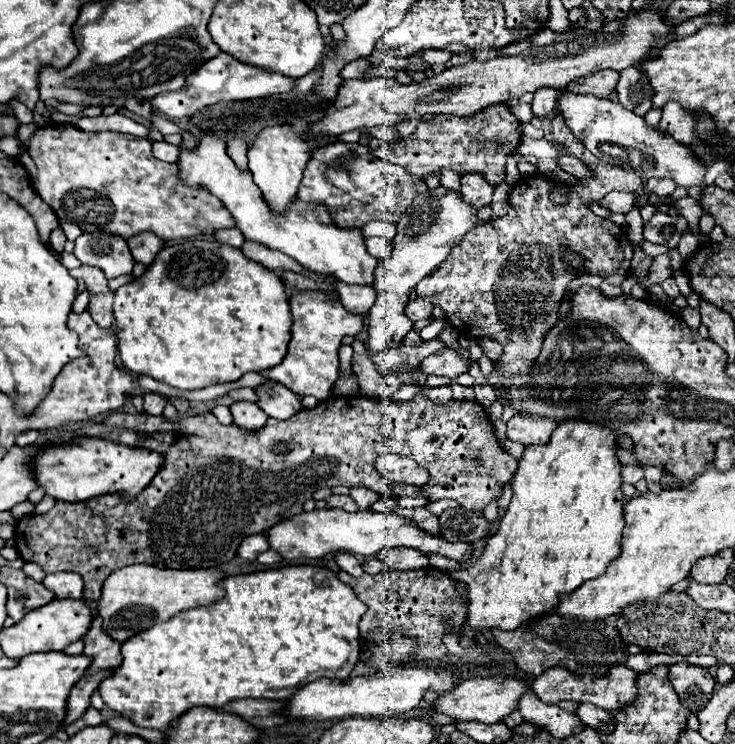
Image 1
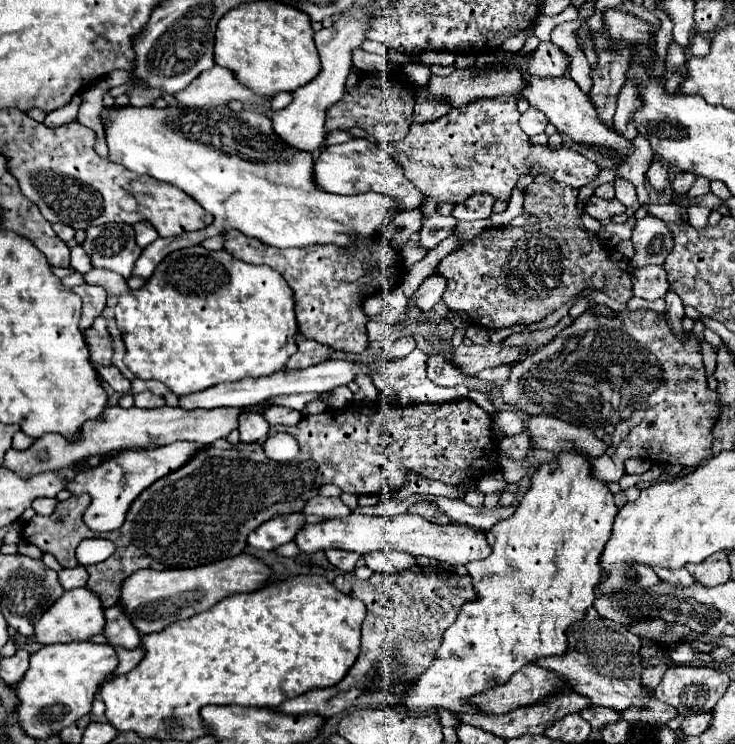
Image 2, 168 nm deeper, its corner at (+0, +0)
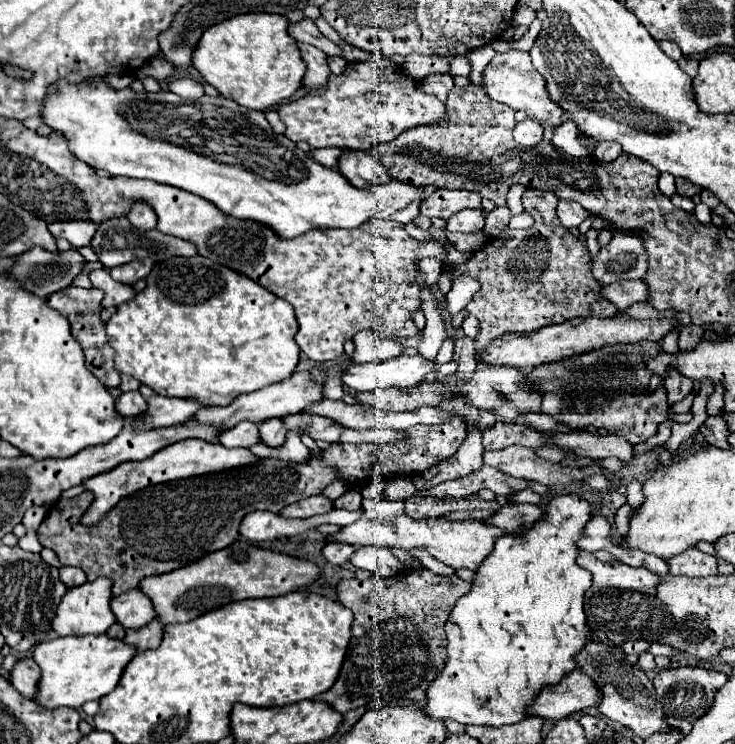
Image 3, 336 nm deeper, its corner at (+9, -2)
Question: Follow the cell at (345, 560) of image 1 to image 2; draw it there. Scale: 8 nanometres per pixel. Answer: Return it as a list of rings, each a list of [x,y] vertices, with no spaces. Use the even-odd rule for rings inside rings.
[[[329,549],[329,551],[325,551],[325,555],[327,555],[331,565],[335,565],[337,569],[341,569],[345,573],[353,573],[353,569],[357,567],[357,559],[361,557],[359,553],[339,551],[339,549]]]

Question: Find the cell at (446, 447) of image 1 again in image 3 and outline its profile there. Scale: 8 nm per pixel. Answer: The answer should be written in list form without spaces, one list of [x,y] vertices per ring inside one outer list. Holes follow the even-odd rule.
[[[452,417],[444,425],[414,425],[414,427],[406,429],[406,439],[402,439],[400,443],[394,443],[394,445],[334,443],[324,451],[322,459],[312,453],[312,459],[308,463],[300,463],[300,465],[286,463],[286,461],[274,461],[274,459],[258,459],[254,465],[234,469],[234,471],[222,471],[222,473],[212,473],[212,475],[204,475],[204,477],[180,479],[180,481],[162,483],[162,485],[150,485],[150,487],[122,499],[94,527],[80,523],[80,517],[90,507],[90,493],[84,491],[82,495],[78,495],[74,499],[58,499],[50,507],[44,523],[38,529],[38,539],[42,543],[42,547],[54,549],[58,553],[58,559],[62,561],[62,565],[80,567],[88,575],[88,581],[94,581],[98,577],[112,579],[112,583],[114,583],[112,593],[114,593],[114,597],[118,597],[118,595],[138,587],[138,583],[146,577],[170,573],[178,567],[194,563],[196,559],[202,559],[206,553],[212,553],[212,551],[218,551],[218,549],[232,545],[238,539],[238,525],[240,525],[242,517],[256,511],[256,509],[278,513],[282,507],[286,507],[294,501],[322,493],[328,487],[328,483],[332,483],[338,475],[342,475],[348,485],[362,481],[364,477],[370,479],[372,475],[380,475],[380,479],[388,479],[388,475],[420,475],[428,467],[438,465],[440,461],[452,457],[458,451],[458,447],[462,445],[464,437],[466,437],[466,423],[460,417]]]

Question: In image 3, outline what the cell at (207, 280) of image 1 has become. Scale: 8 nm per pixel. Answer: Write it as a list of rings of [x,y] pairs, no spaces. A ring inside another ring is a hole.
[[[202,255],[170,257],[156,263],[146,281],[146,289],[136,293],[132,301],[122,303],[106,323],[108,343],[116,351],[118,373],[138,379],[158,395],[192,399],[202,407],[226,407],[238,395],[278,383],[294,373],[300,353],[294,341],[298,321],[288,301]]]

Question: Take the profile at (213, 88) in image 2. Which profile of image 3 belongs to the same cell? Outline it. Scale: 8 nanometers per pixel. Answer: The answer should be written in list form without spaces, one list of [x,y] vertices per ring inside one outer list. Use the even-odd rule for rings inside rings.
[[[178,77],[178,79],[170,79],[170,81],[168,81],[168,85],[170,85],[170,91],[172,91],[172,93],[180,95],[180,97],[182,97],[182,99],[186,99],[186,101],[194,101],[194,99],[198,99],[198,97],[202,97],[202,95],[204,95],[202,85],[200,85],[198,81],[194,81],[192,77]]]

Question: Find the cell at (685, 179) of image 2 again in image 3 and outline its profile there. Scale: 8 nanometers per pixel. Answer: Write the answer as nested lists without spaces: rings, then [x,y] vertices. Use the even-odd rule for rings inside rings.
[[[680,177],[676,179],[676,189],[678,189],[678,195],[684,195],[684,197],[694,197],[696,193],[702,191],[700,185],[696,185],[696,183],[688,181],[688,179],[680,179]]]

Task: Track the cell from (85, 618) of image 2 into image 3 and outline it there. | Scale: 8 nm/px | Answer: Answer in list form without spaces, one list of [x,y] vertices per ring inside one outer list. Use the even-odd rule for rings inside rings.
[[[96,579],[88,581],[80,587],[72,587],[62,603],[58,605],[52,629],[58,635],[100,635],[106,633],[108,627],[116,621],[114,613],[110,611],[110,579]]]

